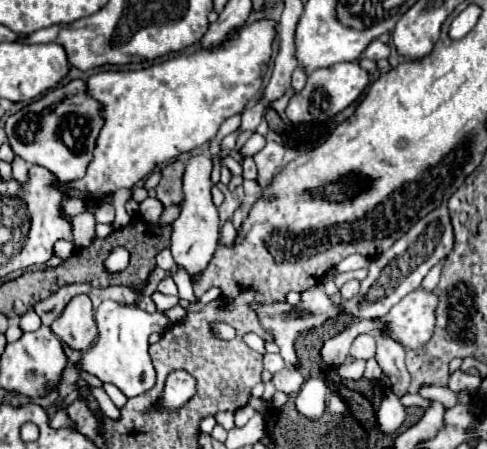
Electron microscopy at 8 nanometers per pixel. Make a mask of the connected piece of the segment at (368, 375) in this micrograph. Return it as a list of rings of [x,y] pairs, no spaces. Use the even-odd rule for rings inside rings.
[[[374,357],[367,360],[366,369],[363,374],[366,379],[378,381],[382,374],[383,372]]]

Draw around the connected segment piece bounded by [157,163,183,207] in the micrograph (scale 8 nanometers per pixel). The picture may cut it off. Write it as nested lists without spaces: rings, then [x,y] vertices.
[[[171,163],[163,169],[163,179],[157,185],[157,199],[167,207],[171,203],[181,203],[183,201],[183,191],[179,187],[179,179],[171,179]]]

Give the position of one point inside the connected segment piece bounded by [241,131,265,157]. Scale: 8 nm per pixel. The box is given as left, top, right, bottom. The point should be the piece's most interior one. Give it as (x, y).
(255, 142)

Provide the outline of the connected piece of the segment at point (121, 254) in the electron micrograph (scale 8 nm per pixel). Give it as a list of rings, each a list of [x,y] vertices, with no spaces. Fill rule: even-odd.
[[[119,247],[119,249],[111,251],[111,255],[109,255],[107,261],[105,261],[105,267],[107,267],[109,271],[121,271],[121,269],[127,267],[127,263],[129,263],[129,253]]]

